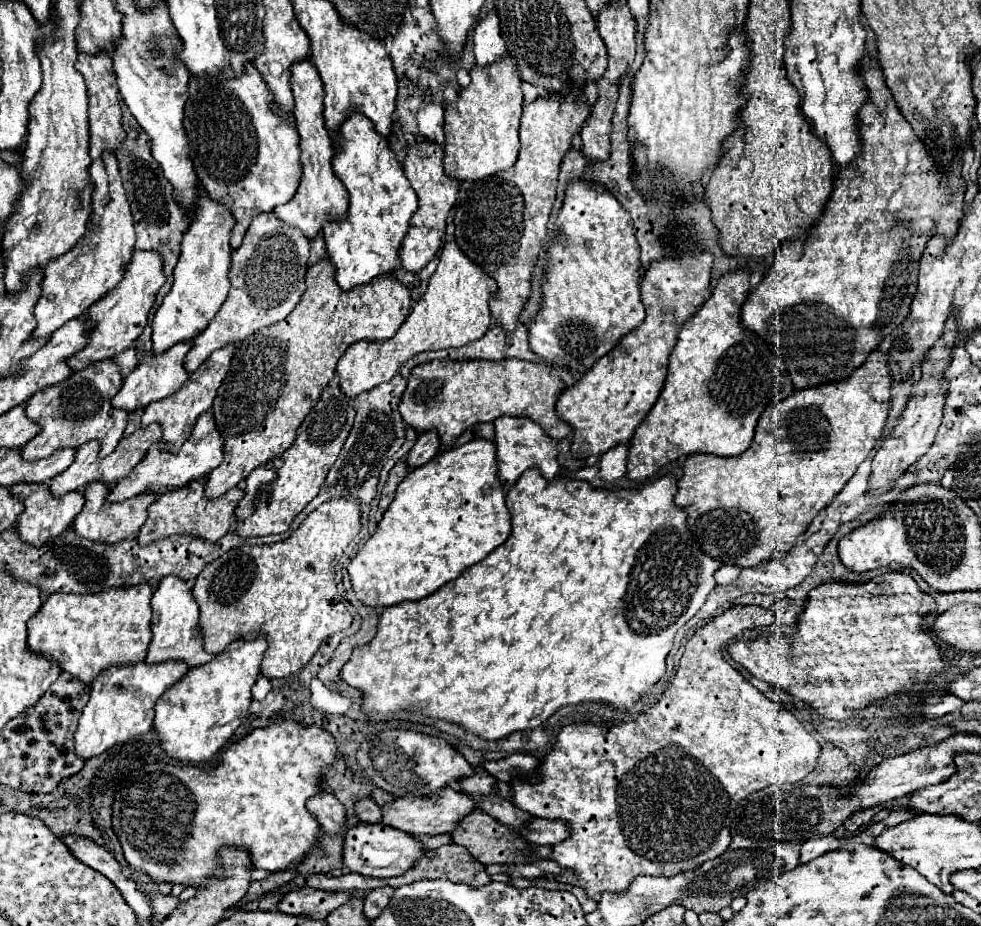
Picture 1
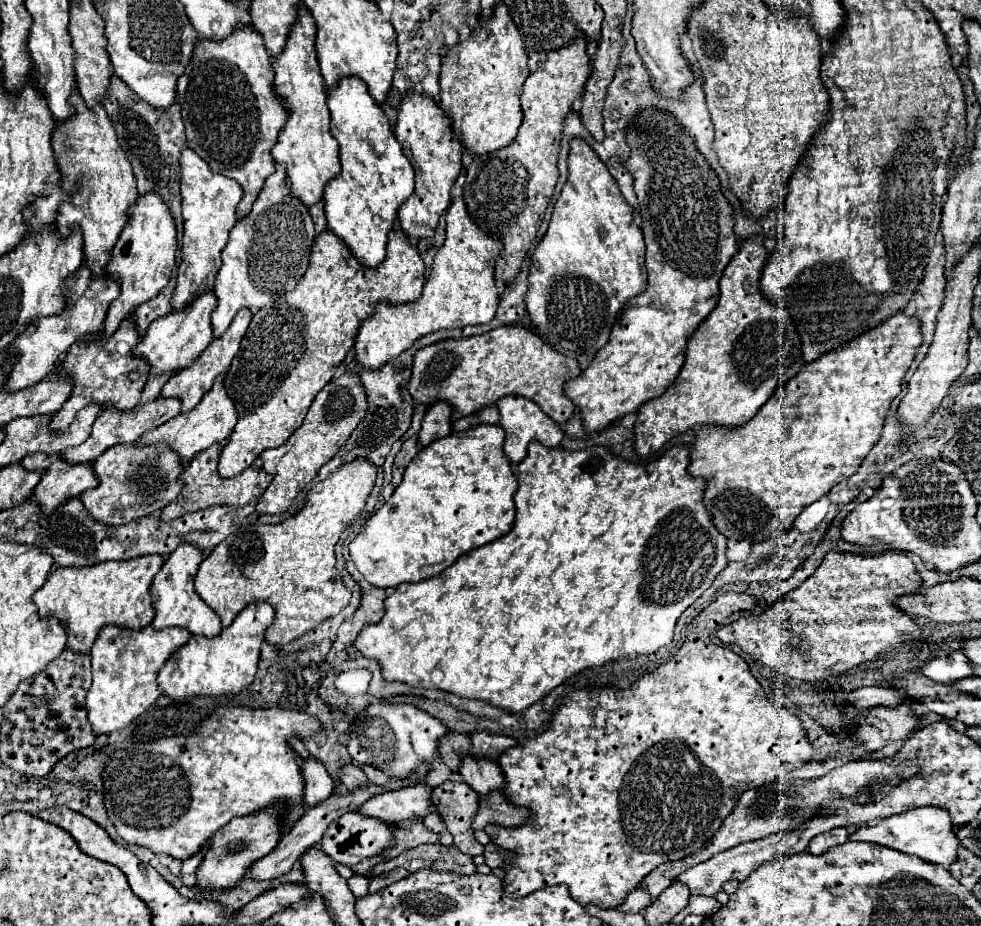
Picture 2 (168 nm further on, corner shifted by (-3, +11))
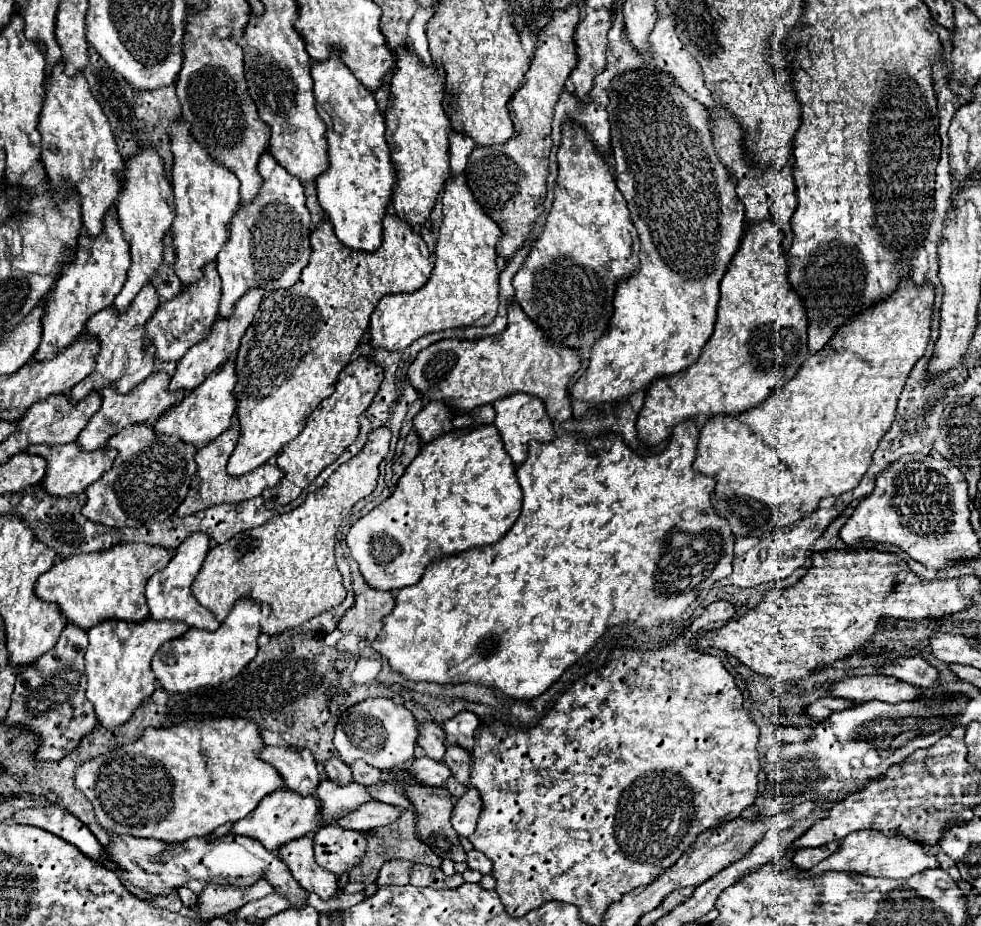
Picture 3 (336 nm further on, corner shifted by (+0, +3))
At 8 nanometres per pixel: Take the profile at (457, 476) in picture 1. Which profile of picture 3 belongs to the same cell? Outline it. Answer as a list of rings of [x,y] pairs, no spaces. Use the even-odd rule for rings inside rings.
[[[494,425],[454,429],[422,445],[422,451],[400,477],[394,493],[350,527],[346,545],[370,587],[378,591],[394,591],[416,583],[424,569],[438,559],[464,553],[472,547],[498,543],[516,523],[520,505],[522,489],[516,481],[516,467],[504,449],[498,429]]]

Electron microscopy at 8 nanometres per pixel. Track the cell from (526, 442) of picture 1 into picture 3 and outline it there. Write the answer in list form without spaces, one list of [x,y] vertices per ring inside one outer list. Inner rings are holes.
[[[516,393],[512,397],[504,397],[504,399],[500,399],[500,401],[494,403],[494,409],[496,409],[496,421],[494,421],[494,425],[500,431],[504,447],[508,451],[508,455],[512,457],[514,465],[522,465],[526,461],[528,443],[532,439],[536,439],[540,443],[548,443],[548,441],[556,439],[556,433],[552,429],[550,417],[546,415],[544,403],[540,399],[536,399],[536,397],[532,397],[532,395]]]

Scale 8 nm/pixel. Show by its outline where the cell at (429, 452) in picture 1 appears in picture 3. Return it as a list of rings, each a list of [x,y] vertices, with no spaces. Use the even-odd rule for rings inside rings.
[[[430,401],[416,417],[414,417],[414,429],[420,435],[424,443],[434,441],[442,433],[450,433],[454,413],[442,405],[442,401]]]

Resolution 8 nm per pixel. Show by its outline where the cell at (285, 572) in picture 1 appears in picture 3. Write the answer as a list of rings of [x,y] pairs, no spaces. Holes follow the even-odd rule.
[[[376,429],[374,433],[370,433],[364,449],[348,463],[340,465],[318,491],[308,493],[306,501],[300,507],[276,515],[270,521],[266,521],[262,527],[254,527],[250,531],[238,533],[230,541],[210,549],[200,573],[192,583],[192,593],[198,599],[198,603],[210,609],[214,617],[222,623],[238,599],[250,597],[256,601],[266,601],[272,609],[270,617],[264,621],[264,628],[261,628],[266,635],[280,635],[288,629],[296,629],[302,623],[310,621],[312,617],[338,607],[346,597],[346,589],[342,585],[342,577],[334,561],[336,531],[342,525],[344,517],[352,511],[352,507],[376,489],[378,465],[388,455],[388,443],[390,443],[390,429]]]

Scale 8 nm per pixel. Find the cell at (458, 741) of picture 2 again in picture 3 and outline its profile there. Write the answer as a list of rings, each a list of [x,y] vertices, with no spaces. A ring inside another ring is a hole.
[[[420,723],[420,737],[418,737],[418,745],[426,751],[426,755],[434,761],[444,761],[444,753],[446,753],[446,745],[444,745],[446,733],[440,725],[428,725],[428,723]]]

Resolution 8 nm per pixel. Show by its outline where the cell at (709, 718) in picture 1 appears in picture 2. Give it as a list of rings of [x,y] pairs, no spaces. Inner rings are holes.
[[[719,595],[691,621],[687,639],[667,663],[627,689],[591,687],[569,693],[557,707],[549,729],[499,755],[507,801],[531,811],[521,827],[485,827],[497,847],[515,853],[515,859],[503,865],[503,889],[509,897],[519,899],[547,885],[563,883],[579,905],[613,909],[655,867],[701,849],[733,811],[741,793],[799,769],[811,759],[813,745],[807,741],[801,721],[769,701],[737,653],[709,641],[725,617],[753,607],[751,595]]]

